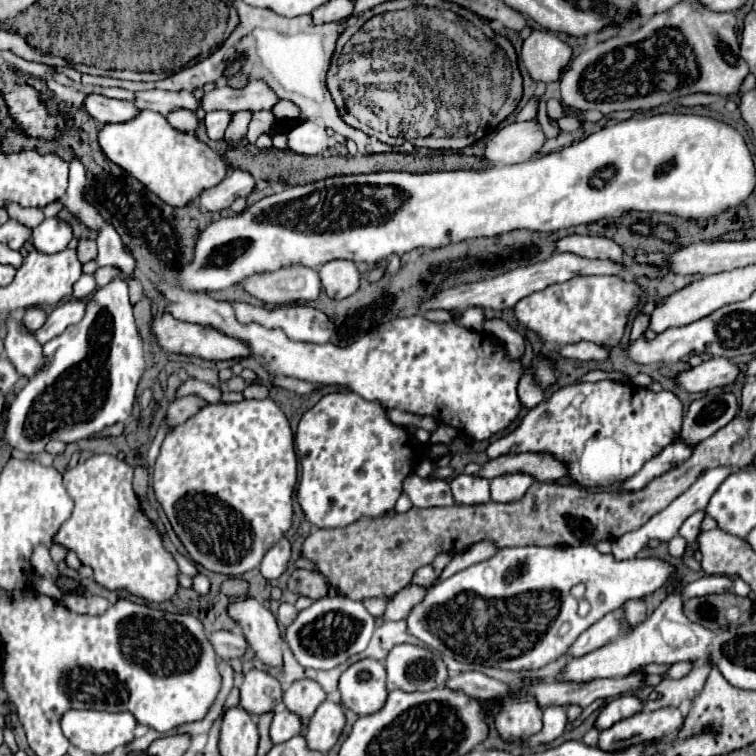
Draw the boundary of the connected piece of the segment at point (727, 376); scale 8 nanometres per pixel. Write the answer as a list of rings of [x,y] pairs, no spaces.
[[[712,357],[702,365],[678,375],[678,383],[690,393],[704,393],[716,387],[730,387],[736,383],[740,369],[724,357]]]

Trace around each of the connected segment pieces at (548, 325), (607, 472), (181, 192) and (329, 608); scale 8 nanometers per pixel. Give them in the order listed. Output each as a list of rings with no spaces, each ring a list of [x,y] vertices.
[[[578,275],[564,283],[554,283],[536,295],[528,295],[514,305],[514,317],[520,325],[534,331],[542,341],[572,345],[592,341],[602,347],[616,347],[622,341],[628,315],[644,299],[644,289],[622,277],[586,277]]]
[[[610,379],[596,381],[596,383],[578,381],[574,385],[556,389],[550,395],[550,399],[530,409],[522,417],[520,425],[508,435],[496,439],[486,449],[486,453],[490,459],[500,455],[516,455],[516,453],[546,453],[566,465],[568,477],[576,485],[588,487],[588,489],[610,487],[612,483],[622,483],[634,473],[638,473],[648,459],[656,457],[668,443],[672,443],[682,429],[682,415],[684,415],[684,409],[680,399],[674,393],[664,389],[656,393],[648,387],[616,383]]]
[[[148,109],[128,123],[104,125],[100,131],[100,147],[110,161],[124,167],[124,171],[134,175],[172,207],[188,205],[200,193],[220,183],[228,171],[226,161],[196,135],[176,131],[160,113]]]
[[[322,597],[300,611],[296,621],[286,627],[284,639],[302,667],[334,669],[348,657],[364,651],[374,633],[374,617],[360,601],[348,597]]]

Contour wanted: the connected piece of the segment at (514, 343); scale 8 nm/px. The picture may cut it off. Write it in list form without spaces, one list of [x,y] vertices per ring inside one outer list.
[[[488,319],[484,323],[484,331],[492,333],[492,335],[496,335],[500,339],[500,343],[502,343],[502,347],[506,351],[506,357],[510,361],[516,361],[516,359],[520,359],[524,355],[524,349],[526,349],[524,337],[518,331],[514,331],[508,323],[504,323],[502,319],[492,319],[492,321]]]

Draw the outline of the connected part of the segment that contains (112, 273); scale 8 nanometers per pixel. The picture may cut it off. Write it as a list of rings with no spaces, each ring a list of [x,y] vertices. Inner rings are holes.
[[[100,267],[100,269],[94,273],[98,287],[108,285],[112,279],[116,279],[116,275],[122,275],[122,271],[120,271],[118,267]]]

